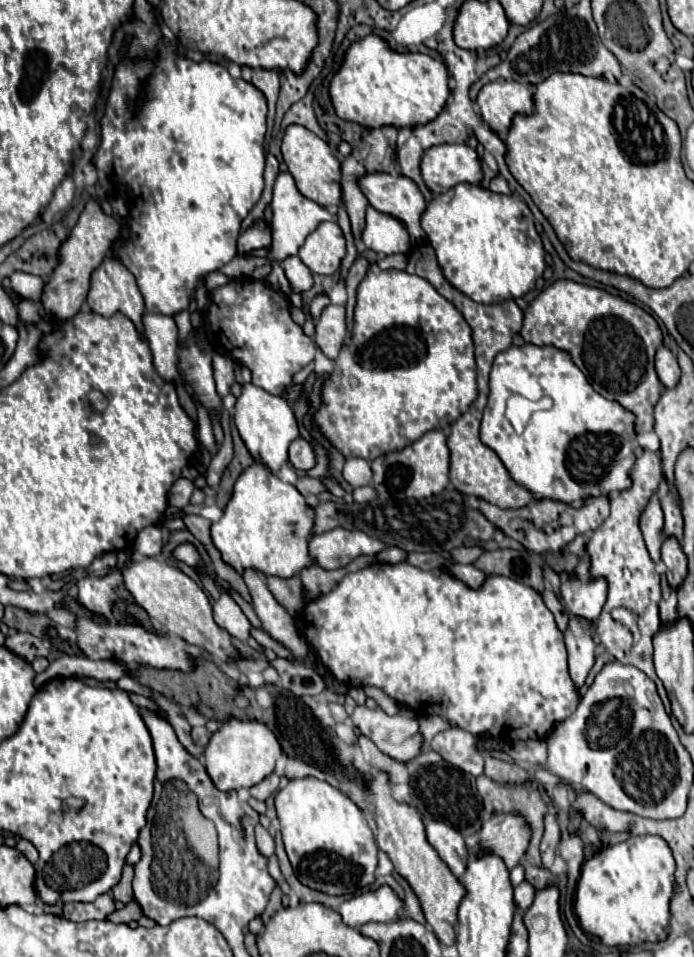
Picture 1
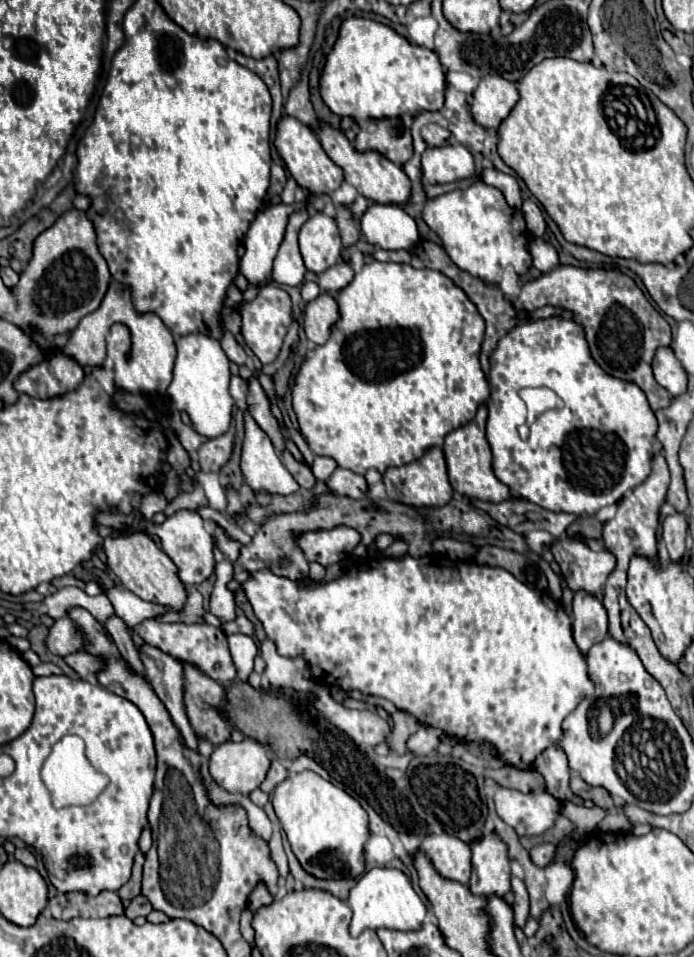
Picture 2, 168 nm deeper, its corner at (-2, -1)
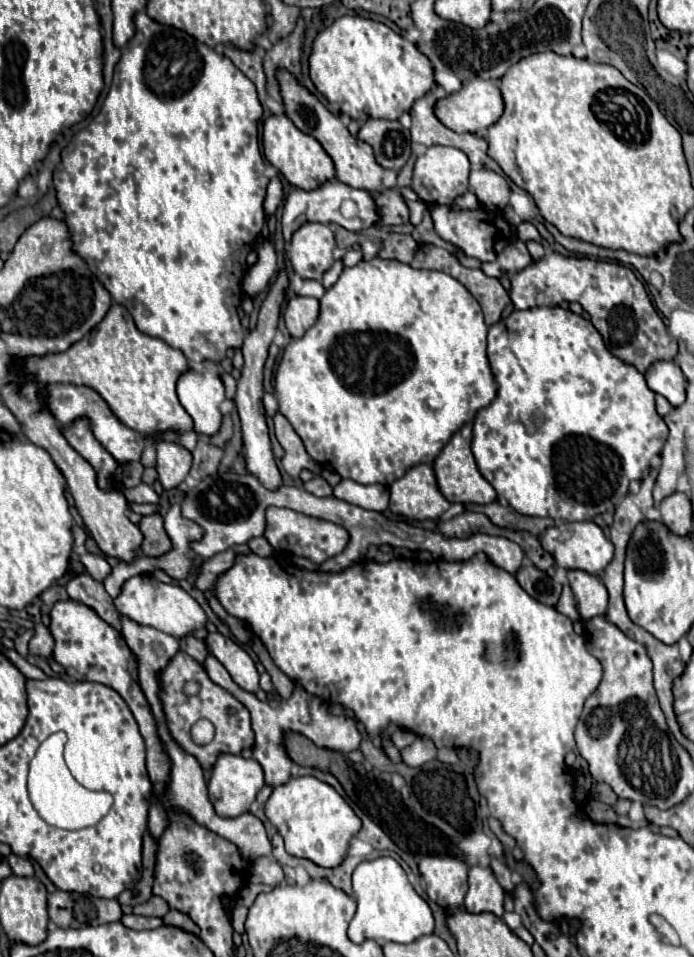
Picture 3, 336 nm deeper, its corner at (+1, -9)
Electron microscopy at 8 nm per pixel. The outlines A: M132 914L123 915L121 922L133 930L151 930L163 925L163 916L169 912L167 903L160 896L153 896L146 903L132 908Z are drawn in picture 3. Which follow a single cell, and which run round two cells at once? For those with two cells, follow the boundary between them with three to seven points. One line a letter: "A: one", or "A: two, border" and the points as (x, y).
A: two, border (132, 914), (153, 915), (161, 919)

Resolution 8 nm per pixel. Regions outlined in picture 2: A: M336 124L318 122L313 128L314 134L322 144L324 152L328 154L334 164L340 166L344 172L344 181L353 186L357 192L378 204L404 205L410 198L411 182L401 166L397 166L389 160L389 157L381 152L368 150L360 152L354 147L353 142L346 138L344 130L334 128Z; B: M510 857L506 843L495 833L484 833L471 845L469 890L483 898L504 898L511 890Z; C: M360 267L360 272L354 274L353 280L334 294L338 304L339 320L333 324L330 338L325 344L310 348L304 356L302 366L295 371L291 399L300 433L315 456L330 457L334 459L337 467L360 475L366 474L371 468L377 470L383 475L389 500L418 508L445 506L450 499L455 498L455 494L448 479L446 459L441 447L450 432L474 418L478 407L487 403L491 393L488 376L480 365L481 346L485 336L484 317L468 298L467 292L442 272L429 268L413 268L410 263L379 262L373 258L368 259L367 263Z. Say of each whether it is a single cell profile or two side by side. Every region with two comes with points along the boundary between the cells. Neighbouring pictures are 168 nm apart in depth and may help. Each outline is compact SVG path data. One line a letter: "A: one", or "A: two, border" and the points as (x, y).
A: one
B: one
C: two, border (440, 448), (437, 446), (430, 447), (412, 462), (390, 467), (382, 474)

